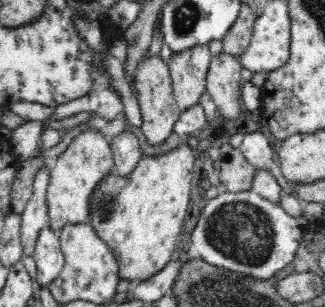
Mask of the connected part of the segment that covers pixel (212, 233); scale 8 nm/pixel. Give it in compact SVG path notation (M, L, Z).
M222 189L222 192L208 200L204 206L191 233L192 245L188 254L190 257L199 257L208 264L217 265L244 276L251 276L258 280L270 280L274 274L290 265L298 246L302 243L302 234L308 228L309 223L304 215L292 217L280 205L262 198L252 190L230 192Z

